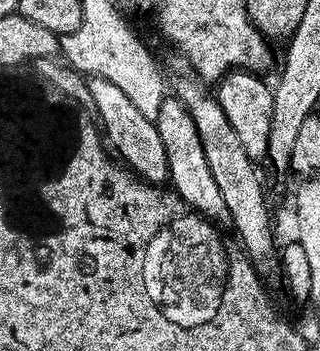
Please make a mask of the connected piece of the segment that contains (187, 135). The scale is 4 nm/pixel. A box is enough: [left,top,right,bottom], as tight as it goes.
[156,96,230,224]

